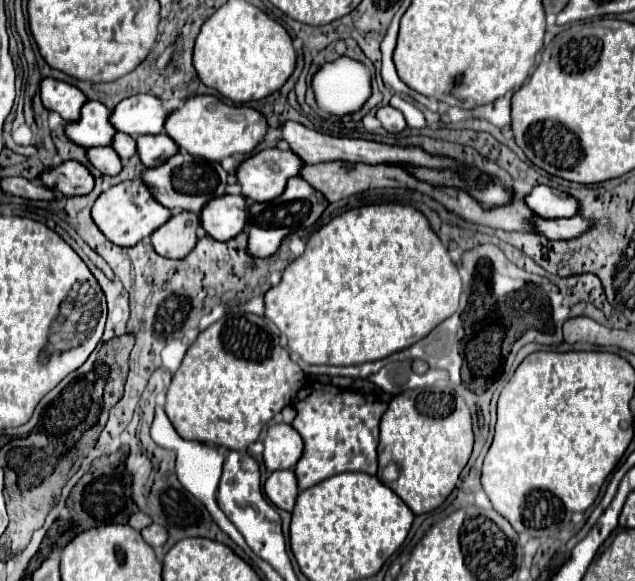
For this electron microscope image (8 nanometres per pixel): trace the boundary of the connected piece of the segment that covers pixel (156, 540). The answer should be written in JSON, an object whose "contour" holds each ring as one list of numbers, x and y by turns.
{"contour":[[150,524,148,528,142,530,142,536,154,548,164,546,164,542,168,540,168,532,166,532,166,528,160,528,160,524]]}

